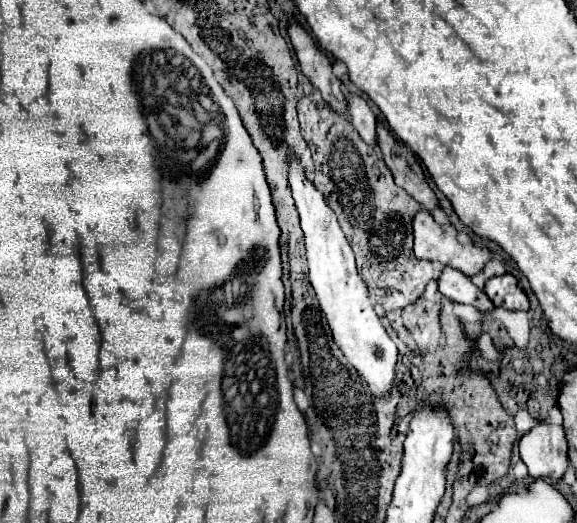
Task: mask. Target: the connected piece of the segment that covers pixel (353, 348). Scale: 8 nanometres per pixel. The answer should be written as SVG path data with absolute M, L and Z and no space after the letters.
M289 156L287 162L291 166L289 182L293 190L293 200L297 204L301 228L305 234L309 280L317 294L319 308L327 318L335 320L335 324L331 326L333 340L345 354L347 362L357 370L361 380L369 386L369 392L375 398L387 398L395 386L395 366L399 350L373 310L369 290L357 272L353 250L335 218L335 212L327 206L325 196L313 186L313 182L305 178L299 160Z

